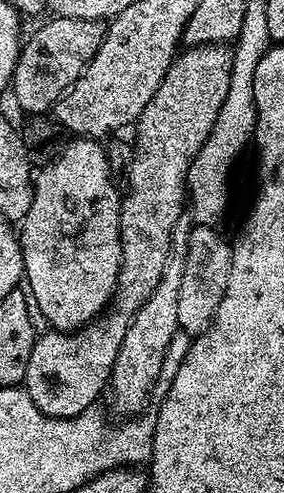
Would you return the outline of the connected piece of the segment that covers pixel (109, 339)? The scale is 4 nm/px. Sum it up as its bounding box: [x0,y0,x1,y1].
[23,43,232,419]

